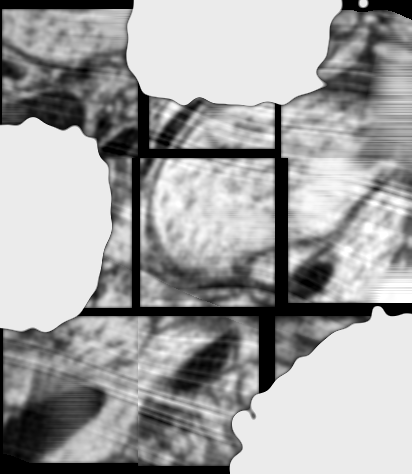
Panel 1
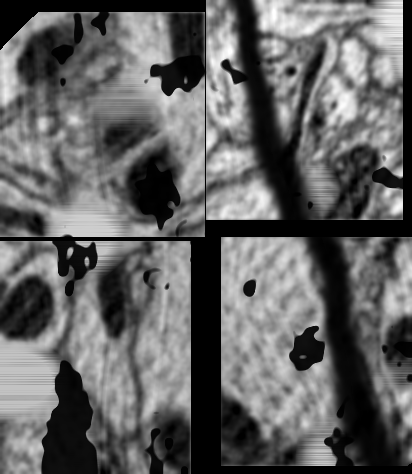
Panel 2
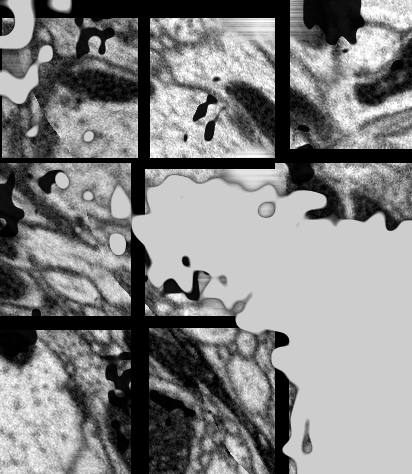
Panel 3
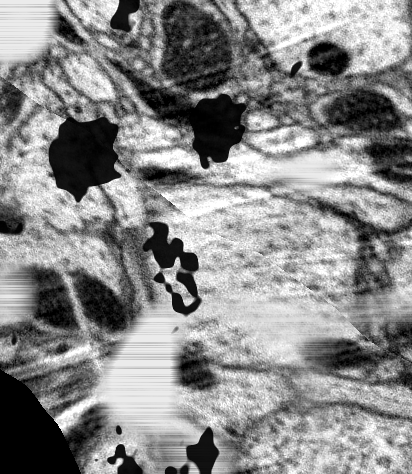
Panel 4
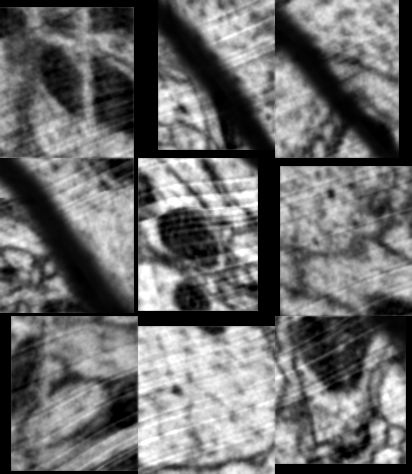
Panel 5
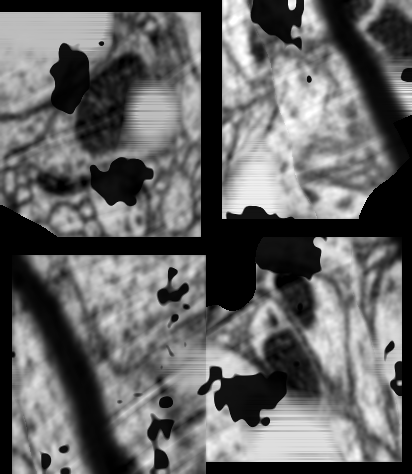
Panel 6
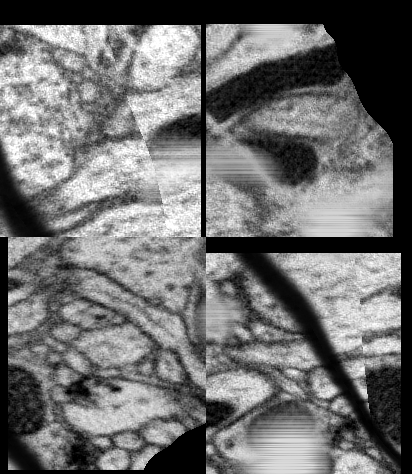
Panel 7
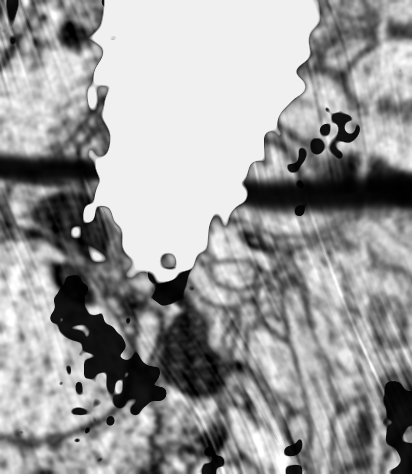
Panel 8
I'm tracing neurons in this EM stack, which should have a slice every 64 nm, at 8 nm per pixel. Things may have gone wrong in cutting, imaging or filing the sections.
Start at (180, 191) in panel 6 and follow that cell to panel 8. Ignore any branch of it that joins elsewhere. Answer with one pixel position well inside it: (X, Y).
(273, 362)

